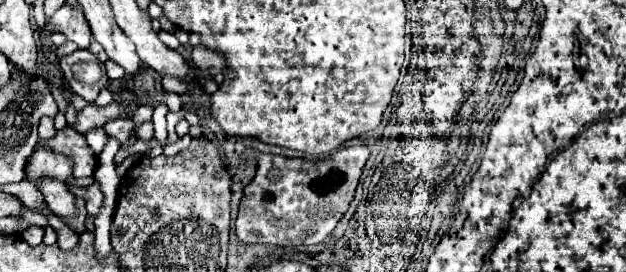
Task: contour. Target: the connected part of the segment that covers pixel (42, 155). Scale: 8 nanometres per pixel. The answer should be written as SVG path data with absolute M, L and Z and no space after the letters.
M36 146L28 158L24 172L26 172L26 180L30 180L40 190L40 186L42 186L40 182L44 178L54 178L54 180L66 182L72 176L74 168L72 168L70 156L48 150L48 146Z

